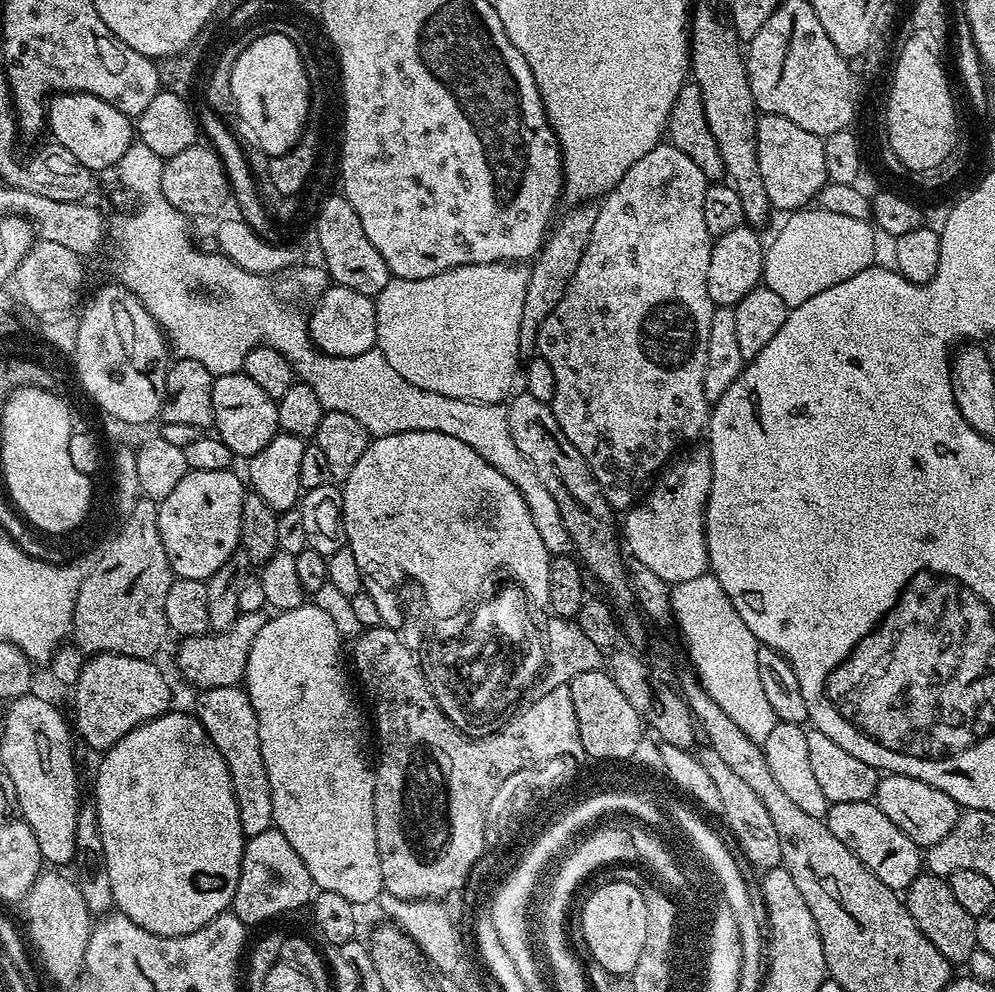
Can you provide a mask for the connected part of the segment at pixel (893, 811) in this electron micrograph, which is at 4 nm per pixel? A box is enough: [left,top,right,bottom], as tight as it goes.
[874,774,962,850]

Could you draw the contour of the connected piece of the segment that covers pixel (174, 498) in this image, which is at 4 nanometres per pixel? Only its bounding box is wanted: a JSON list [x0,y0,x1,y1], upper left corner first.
[156,470,246,582]

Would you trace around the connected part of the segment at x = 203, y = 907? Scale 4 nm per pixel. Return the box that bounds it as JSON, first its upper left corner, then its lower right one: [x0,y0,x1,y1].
[94,710,246,936]

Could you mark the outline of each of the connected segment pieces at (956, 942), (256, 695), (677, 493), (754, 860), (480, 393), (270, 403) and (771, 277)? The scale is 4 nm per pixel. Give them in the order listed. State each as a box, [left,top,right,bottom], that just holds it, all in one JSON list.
[[902,874,976,966],[243,602,385,906],[622,446,712,586],[697,744,782,872],[374,261,529,404],[212,370,280,458],[762,206,878,310]]

